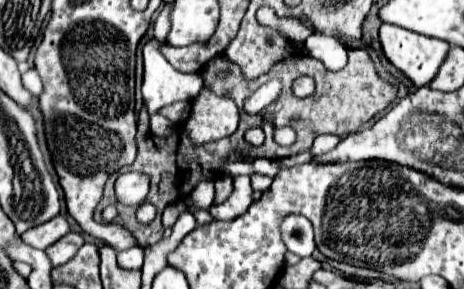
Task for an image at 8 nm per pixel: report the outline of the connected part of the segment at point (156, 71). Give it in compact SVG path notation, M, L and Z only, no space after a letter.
M150 38L144 46L144 84L142 96L148 104L148 112L156 114L158 108L172 102L194 100L202 90L202 78L198 74L182 74L170 66L160 48L166 40Z

